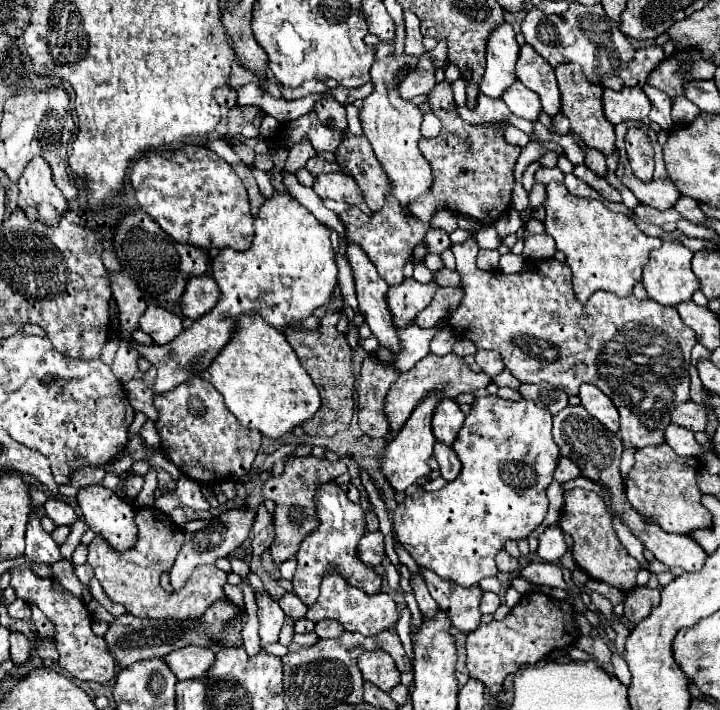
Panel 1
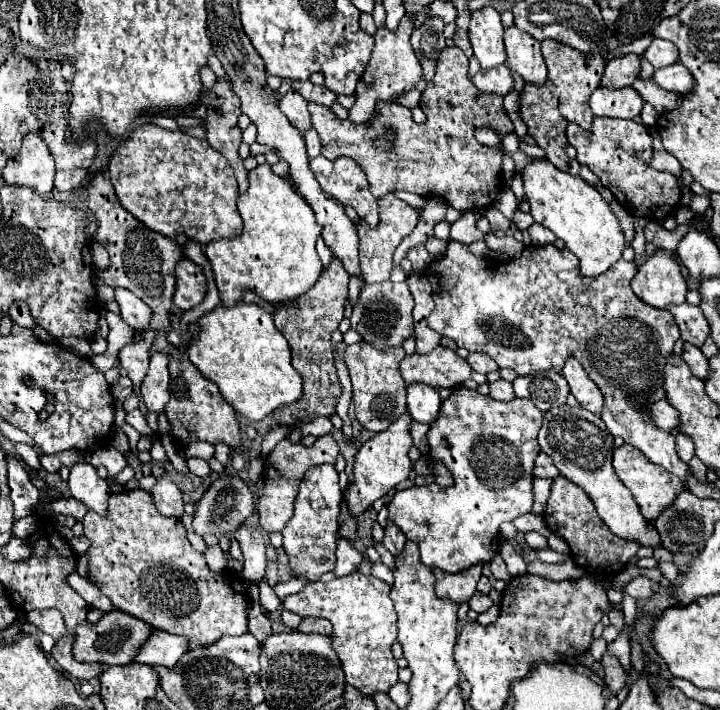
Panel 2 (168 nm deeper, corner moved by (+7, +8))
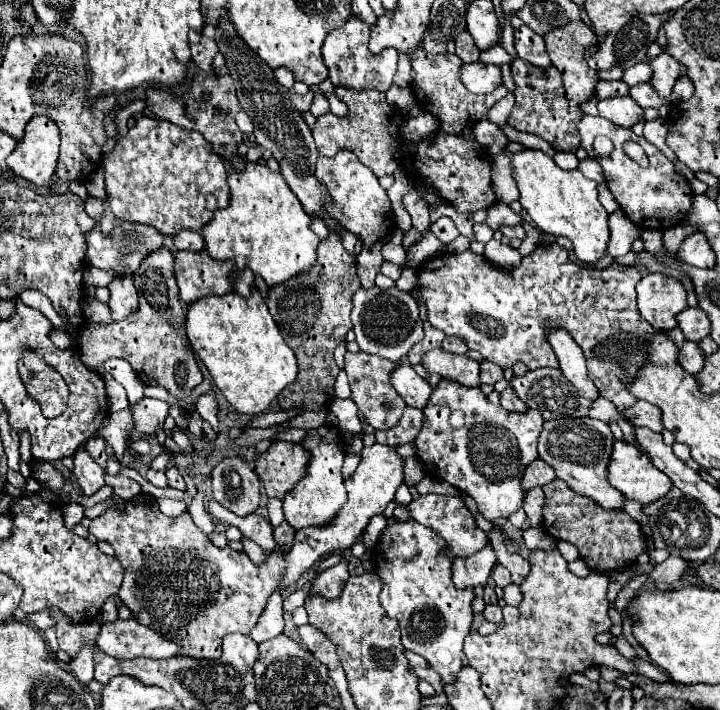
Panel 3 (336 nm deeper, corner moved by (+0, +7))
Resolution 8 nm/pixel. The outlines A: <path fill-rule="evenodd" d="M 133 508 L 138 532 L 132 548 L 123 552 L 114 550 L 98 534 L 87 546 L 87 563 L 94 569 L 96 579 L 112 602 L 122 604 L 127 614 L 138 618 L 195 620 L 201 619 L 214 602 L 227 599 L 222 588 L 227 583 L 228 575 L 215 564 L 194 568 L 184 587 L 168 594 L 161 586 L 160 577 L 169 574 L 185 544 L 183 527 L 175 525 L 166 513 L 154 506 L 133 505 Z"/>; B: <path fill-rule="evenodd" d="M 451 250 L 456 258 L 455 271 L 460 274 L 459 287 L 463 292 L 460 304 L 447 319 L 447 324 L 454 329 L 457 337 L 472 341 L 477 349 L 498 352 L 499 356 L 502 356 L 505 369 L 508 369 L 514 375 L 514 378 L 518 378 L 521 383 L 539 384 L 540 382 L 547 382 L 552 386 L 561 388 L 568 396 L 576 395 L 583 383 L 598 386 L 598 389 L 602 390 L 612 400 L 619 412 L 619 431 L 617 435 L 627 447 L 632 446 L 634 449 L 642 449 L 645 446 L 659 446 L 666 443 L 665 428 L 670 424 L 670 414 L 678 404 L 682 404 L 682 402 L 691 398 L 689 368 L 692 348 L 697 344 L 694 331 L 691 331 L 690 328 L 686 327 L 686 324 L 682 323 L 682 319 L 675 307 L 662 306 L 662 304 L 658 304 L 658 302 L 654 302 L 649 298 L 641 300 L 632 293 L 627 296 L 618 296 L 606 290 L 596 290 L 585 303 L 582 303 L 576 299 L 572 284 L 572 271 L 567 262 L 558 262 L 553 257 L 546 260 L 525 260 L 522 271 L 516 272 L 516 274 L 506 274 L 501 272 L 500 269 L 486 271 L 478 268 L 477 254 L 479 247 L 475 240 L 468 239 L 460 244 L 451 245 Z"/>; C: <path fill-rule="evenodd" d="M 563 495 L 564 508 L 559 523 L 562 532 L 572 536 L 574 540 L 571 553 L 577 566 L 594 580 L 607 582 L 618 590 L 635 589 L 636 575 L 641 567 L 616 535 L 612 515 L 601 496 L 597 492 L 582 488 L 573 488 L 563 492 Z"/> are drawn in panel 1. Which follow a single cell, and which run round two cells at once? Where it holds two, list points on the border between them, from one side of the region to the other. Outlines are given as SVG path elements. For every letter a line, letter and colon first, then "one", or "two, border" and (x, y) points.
A: one
B: one
C: one

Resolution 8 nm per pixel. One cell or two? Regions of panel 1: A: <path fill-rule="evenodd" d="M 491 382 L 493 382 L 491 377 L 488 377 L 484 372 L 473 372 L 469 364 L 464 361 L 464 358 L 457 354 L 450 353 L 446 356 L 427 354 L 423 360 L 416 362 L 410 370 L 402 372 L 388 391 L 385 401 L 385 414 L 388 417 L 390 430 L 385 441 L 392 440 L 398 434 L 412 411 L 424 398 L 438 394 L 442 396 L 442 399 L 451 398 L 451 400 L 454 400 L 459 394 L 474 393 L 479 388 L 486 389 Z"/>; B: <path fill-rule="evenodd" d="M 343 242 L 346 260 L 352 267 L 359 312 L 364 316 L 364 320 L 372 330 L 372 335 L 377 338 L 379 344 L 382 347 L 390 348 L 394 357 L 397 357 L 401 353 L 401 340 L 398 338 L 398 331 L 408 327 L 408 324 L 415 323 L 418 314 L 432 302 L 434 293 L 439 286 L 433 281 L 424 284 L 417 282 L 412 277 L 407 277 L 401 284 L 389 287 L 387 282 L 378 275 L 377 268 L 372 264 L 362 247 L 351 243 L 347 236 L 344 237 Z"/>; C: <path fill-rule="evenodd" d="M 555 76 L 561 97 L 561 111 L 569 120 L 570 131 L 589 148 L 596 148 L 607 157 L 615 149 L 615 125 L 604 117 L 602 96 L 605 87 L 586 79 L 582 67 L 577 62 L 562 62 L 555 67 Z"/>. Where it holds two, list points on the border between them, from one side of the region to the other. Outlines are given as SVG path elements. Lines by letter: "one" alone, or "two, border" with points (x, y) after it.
A: one
B: two, border (389, 287), (385, 291), (384, 299), (387, 308), (392, 314), (392, 323), (397, 331)
C: one

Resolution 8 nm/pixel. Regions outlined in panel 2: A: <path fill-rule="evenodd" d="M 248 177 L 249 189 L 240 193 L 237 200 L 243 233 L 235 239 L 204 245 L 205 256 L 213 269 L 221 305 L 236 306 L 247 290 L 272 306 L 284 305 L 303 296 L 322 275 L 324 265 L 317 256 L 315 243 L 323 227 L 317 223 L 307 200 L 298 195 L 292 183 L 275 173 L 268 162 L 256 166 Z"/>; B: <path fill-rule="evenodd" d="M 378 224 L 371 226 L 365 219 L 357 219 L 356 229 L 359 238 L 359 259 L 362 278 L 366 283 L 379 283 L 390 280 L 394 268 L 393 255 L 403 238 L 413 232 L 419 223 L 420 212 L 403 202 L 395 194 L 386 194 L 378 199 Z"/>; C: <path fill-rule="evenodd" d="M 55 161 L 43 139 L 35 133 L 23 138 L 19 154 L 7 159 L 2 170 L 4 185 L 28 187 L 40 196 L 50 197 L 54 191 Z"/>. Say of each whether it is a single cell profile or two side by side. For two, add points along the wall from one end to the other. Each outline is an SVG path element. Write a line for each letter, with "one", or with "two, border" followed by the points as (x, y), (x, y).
A: one
B: one
C: one

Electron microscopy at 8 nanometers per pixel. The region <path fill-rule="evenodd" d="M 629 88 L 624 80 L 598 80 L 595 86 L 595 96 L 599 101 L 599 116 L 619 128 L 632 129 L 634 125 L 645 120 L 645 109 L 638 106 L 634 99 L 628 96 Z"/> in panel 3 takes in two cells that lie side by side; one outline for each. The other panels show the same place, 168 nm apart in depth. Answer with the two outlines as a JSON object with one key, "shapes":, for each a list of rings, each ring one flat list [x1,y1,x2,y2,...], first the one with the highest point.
{"shapes":[[[598,80,595,86,595,96,598,97,599,100,612,97,625,97,628,95,628,92,629,88,628,85,624,83,624,80]],[[628,95,602,99,597,105,599,116,619,128,632,129,634,125,645,120,645,109,639,107]]]}

